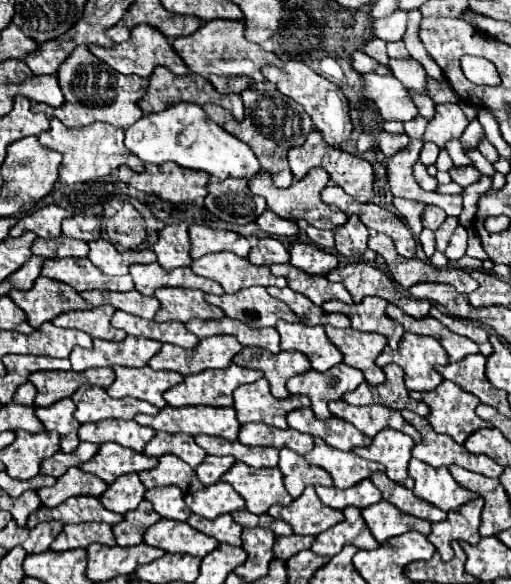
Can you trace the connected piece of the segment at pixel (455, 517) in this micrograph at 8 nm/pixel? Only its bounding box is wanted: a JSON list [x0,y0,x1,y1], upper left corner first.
[428,497,484,561]

